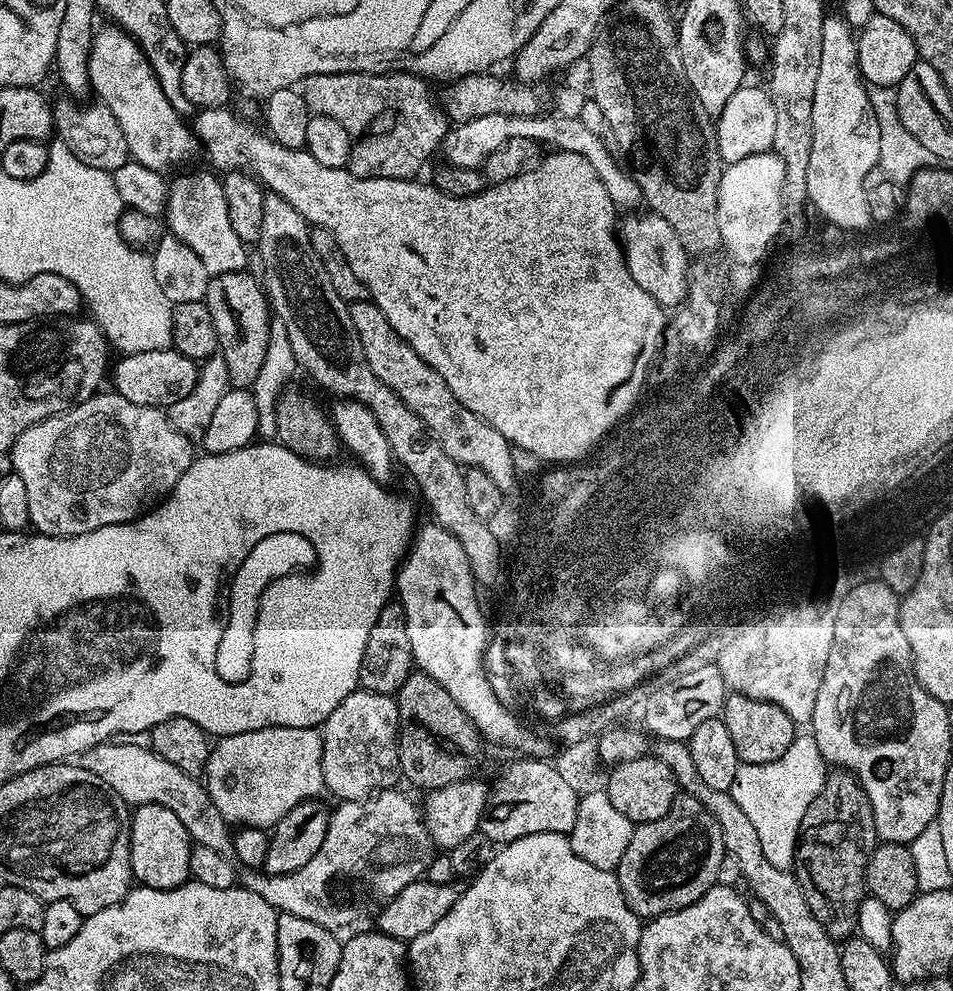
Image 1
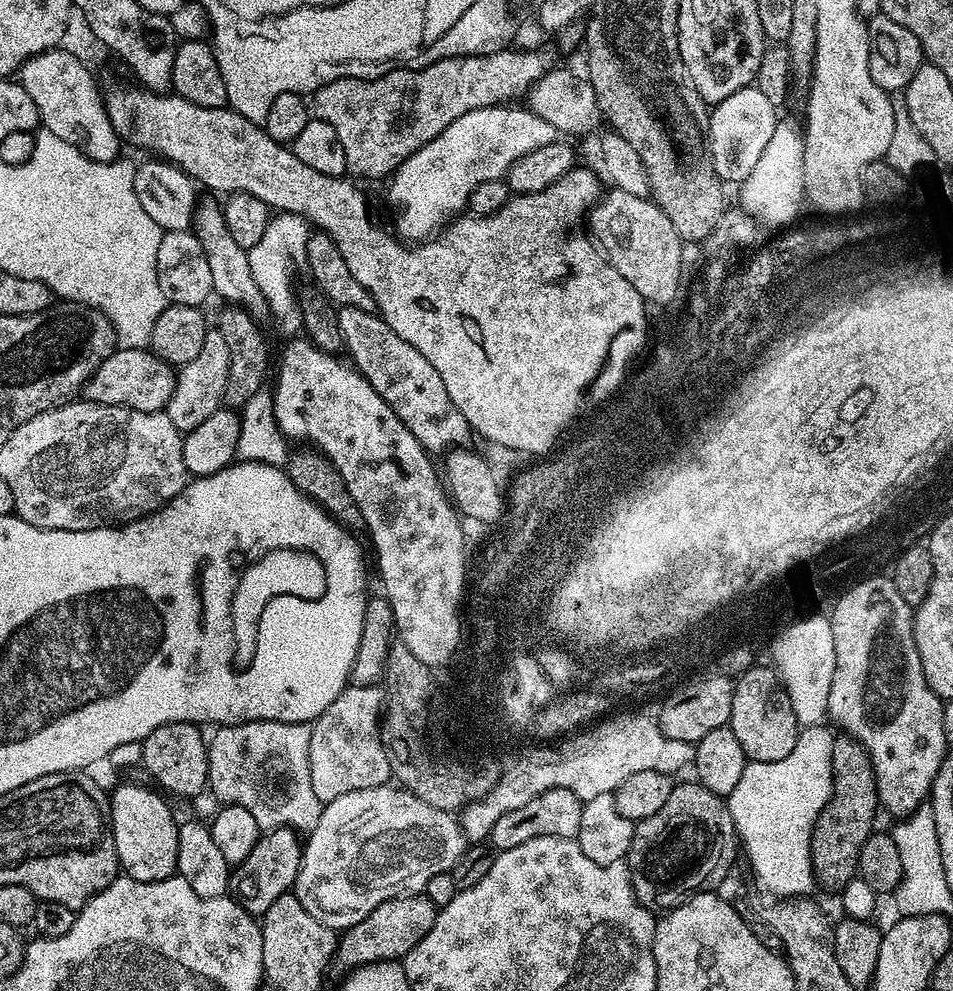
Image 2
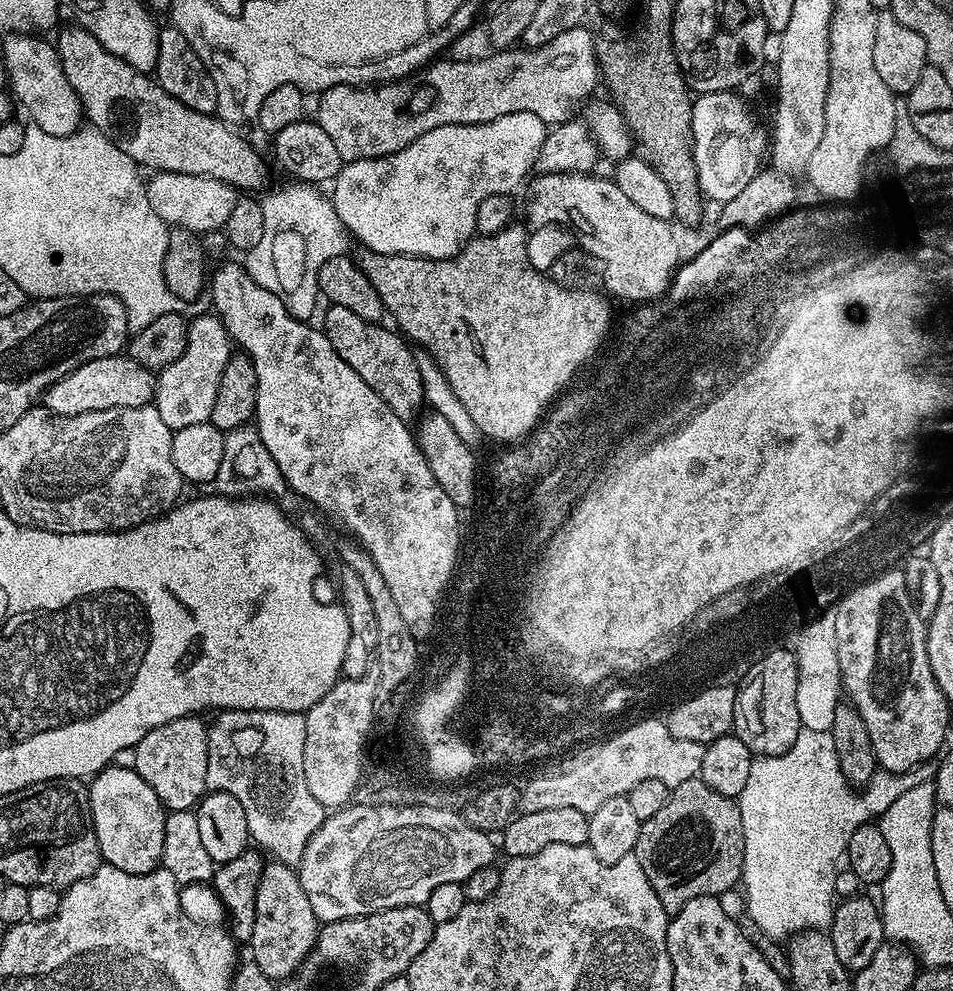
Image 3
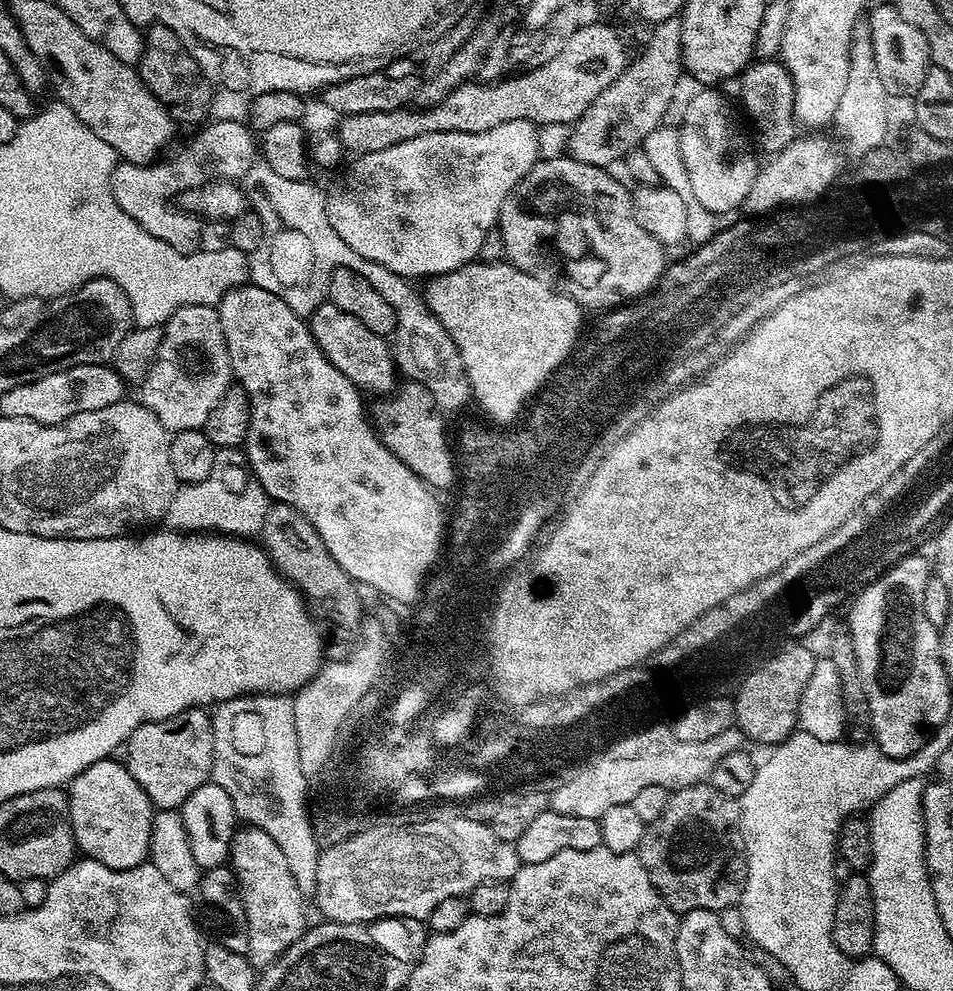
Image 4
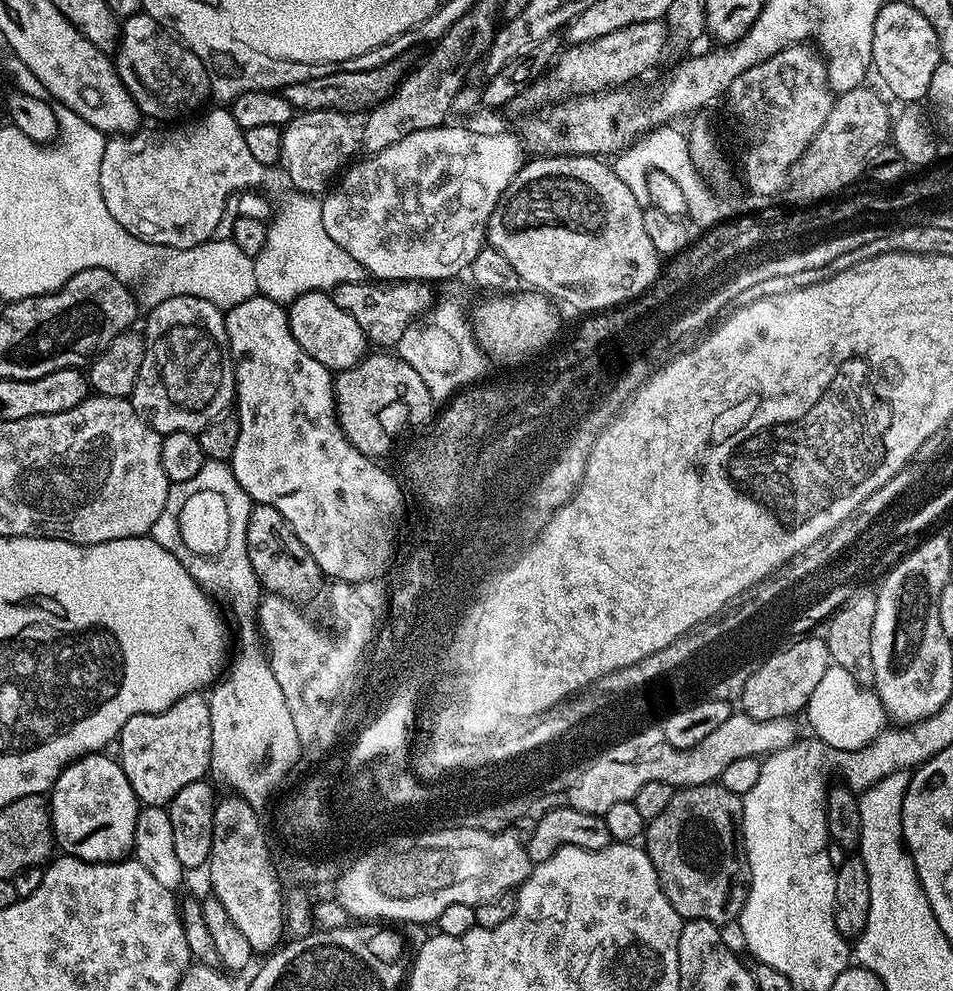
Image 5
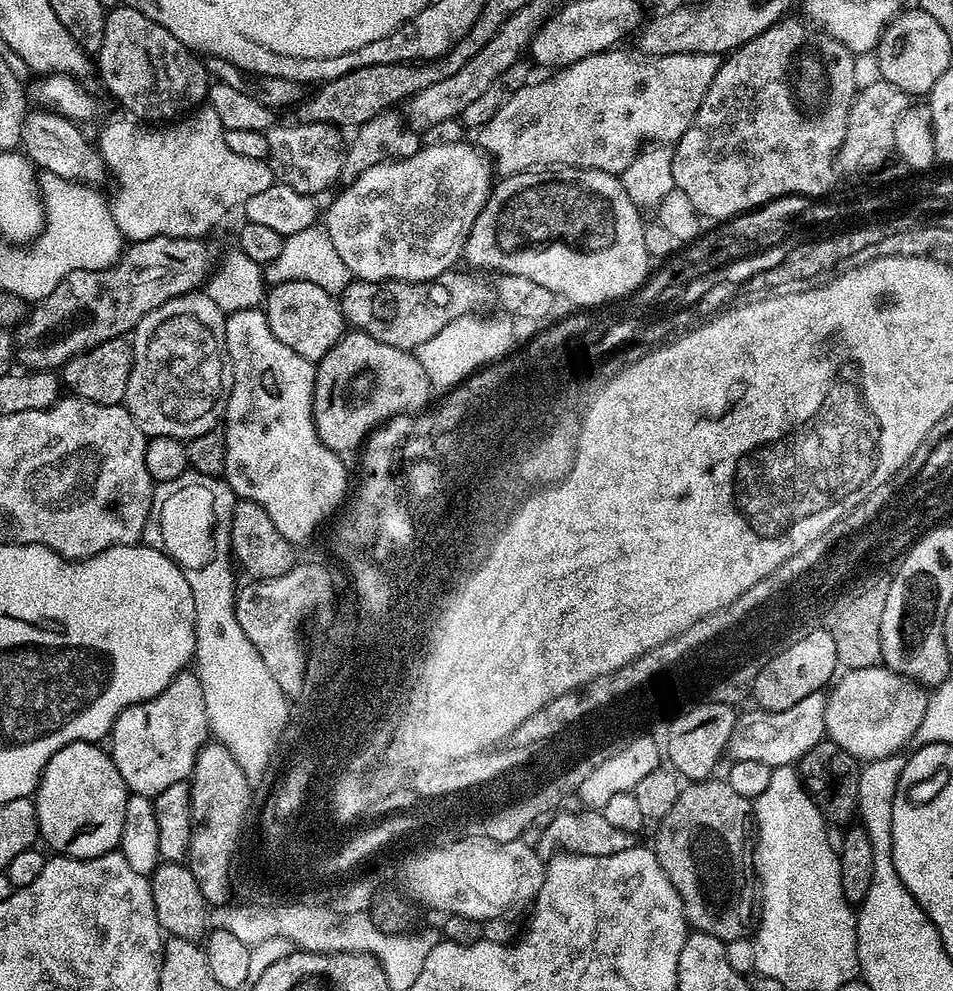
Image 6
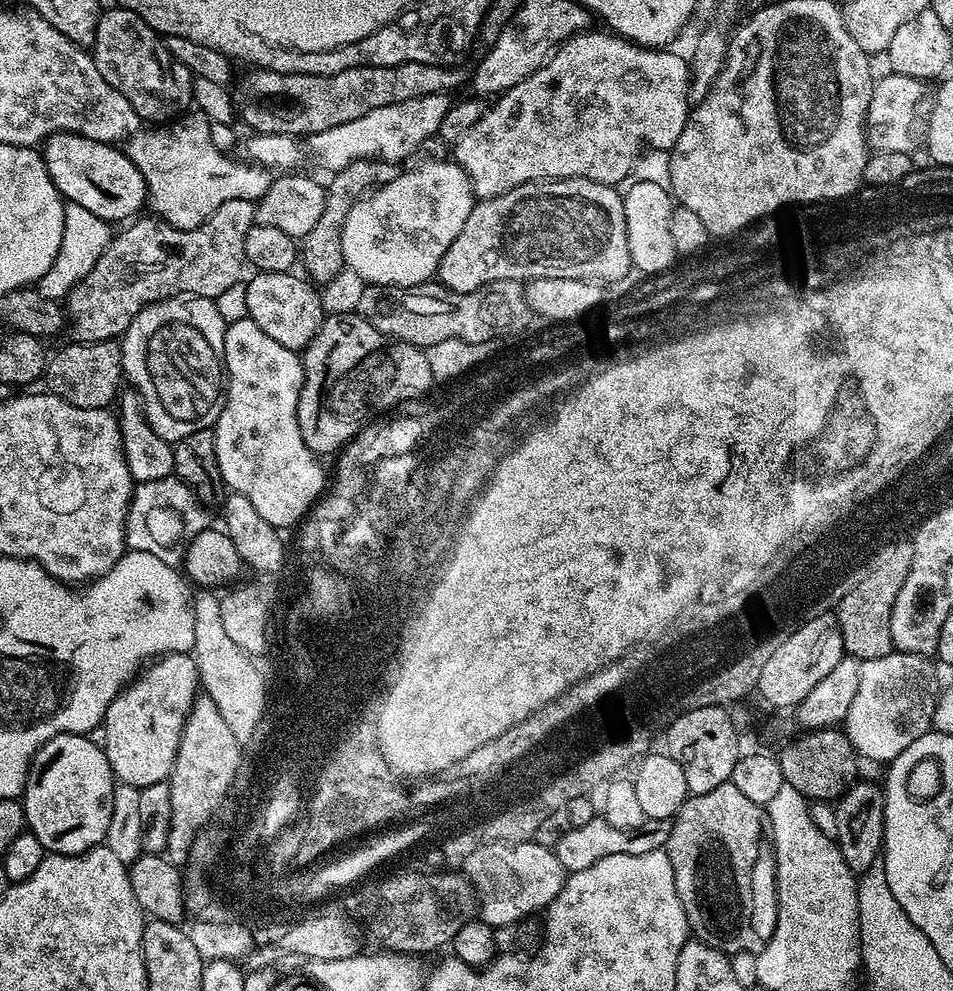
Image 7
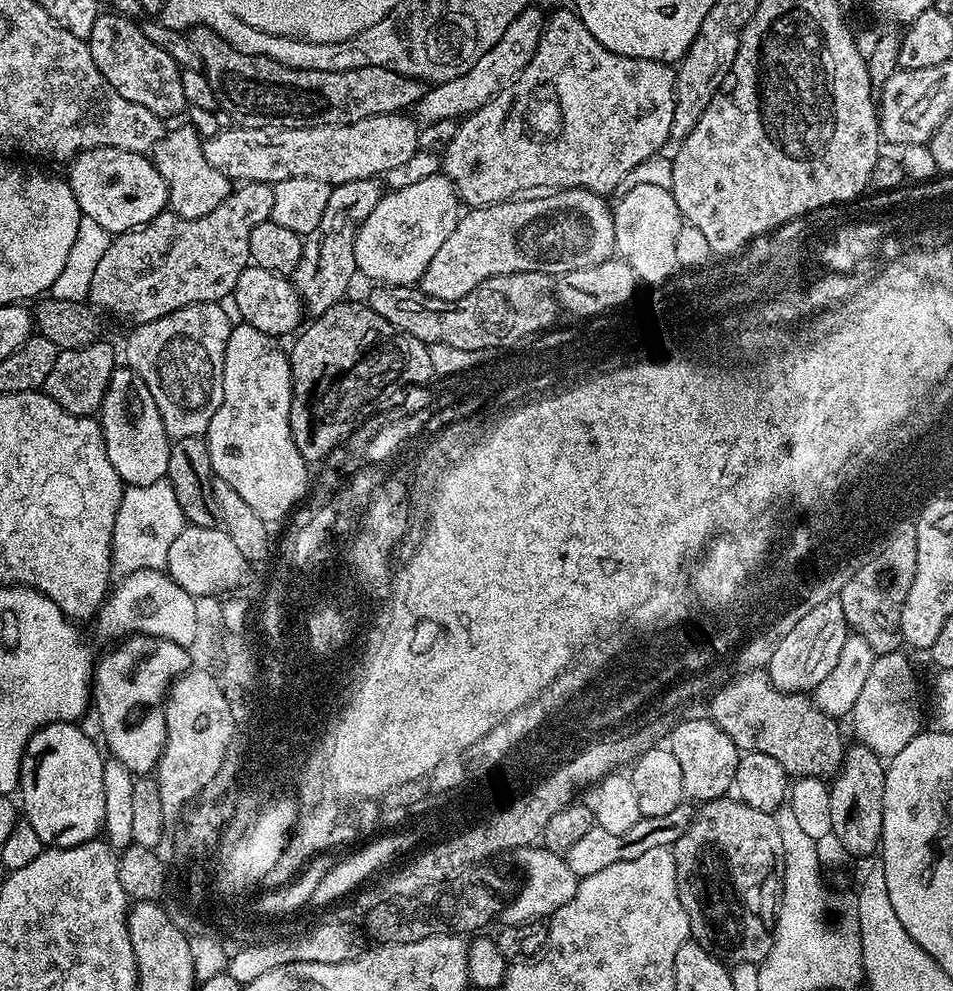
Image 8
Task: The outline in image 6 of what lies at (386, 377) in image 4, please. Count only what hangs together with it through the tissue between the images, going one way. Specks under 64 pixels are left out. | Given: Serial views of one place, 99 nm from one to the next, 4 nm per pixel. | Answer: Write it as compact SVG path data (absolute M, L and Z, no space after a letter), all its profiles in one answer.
M290 281L271 285L266 292L266 311L278 342L313 362L320 361L346 331L346 321L337 297L312 282Z

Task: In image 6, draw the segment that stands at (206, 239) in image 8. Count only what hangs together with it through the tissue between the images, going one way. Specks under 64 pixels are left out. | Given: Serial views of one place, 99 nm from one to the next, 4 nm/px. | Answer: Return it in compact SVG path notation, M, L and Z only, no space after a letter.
M169 236L138 240L129 243L123 249L120 259L108 268L74 270L66 274L66 278L62 278L62 282L58 282L58 286L50 290L45 300L39 301L33 307L36 309L33 312L31 309L15 329L15 359L19 363L21 360L23 367L28 370L56 370L102 342L119 336L127 337L135 329L136 323L146 314L150 314L150 310L162 306L167 300L197 291L203 280L205 283L210 267L208 268L208 248L204 243L200 238L187 240Z

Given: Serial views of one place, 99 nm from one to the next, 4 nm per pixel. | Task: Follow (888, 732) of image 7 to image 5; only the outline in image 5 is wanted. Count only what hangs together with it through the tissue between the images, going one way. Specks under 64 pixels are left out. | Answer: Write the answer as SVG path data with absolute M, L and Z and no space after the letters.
M833 663L829 664L826 674L822 674L814 694L810 694L807 716L811 735L827 748L836 748L840 752L858 750L874 742L886 728L884 707L875 691L866 690L865 685L854 682L847 670Z

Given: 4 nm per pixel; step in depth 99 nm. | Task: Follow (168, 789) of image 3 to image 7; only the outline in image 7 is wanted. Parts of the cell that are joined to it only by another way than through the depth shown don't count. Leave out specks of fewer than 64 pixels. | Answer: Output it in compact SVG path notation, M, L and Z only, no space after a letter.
M169 652L149 663L137 679L112 699L104 715L102 747L119 783L141 789L163 784L171 777L188 711L201 688L194 656Z

